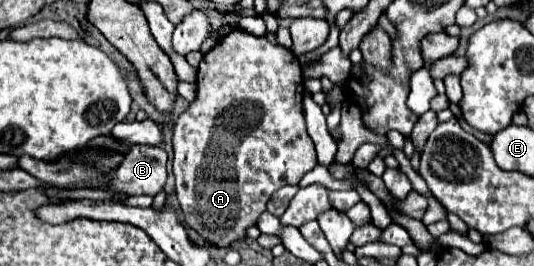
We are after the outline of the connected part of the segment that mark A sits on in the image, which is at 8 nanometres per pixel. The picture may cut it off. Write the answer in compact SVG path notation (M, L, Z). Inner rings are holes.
M232 30L226 38L222 38L200 62L198 66L198 94L196 100L190 104L190 108L178 118L176 126L174 126L174 176L176 176L176 196L182 208L182 218L184 222L196 230L204 240L208 240L212 246L216 248L230 248L232 242L236 240L244 240L246 238L246 230L250 226L256 224L258 216L266 210L266 202L270 200L270 196L286 186L286 184L298 184L300 178L312 170L316 166L316 148L312 138L308 136L306 130L306 120L304 120L304 110L302 110L302 96L304 96L304 78L302 78L302 66L300 60L292 54L292 50L280 46L280 44L272 44L268 42L264 36L256 38L244 30Z

